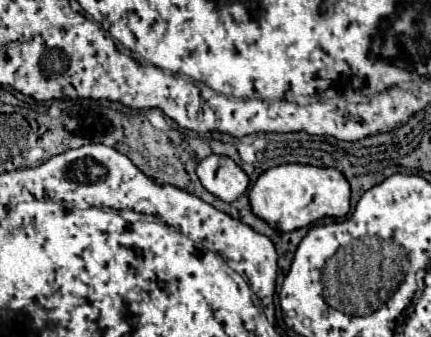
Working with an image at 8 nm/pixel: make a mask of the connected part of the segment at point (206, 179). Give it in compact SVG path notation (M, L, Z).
M208 155L196 167L200 183L222 201L234 201L248 189L248 175L226 155Z

